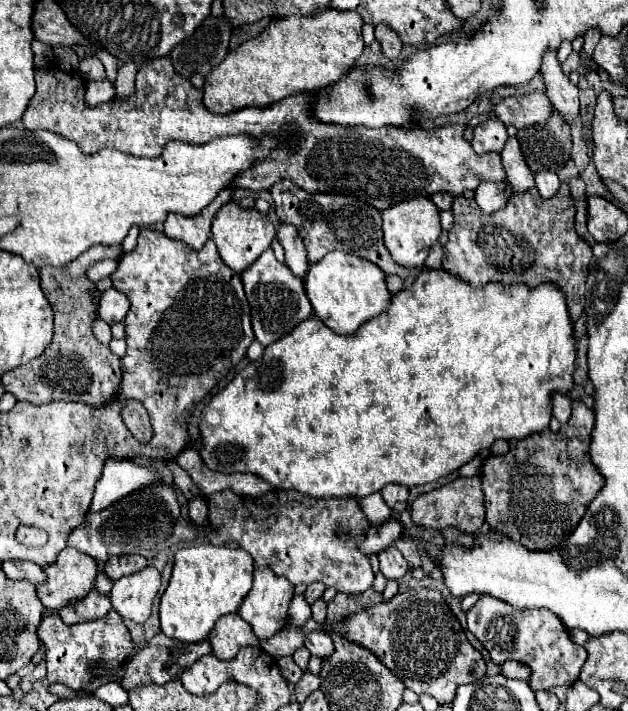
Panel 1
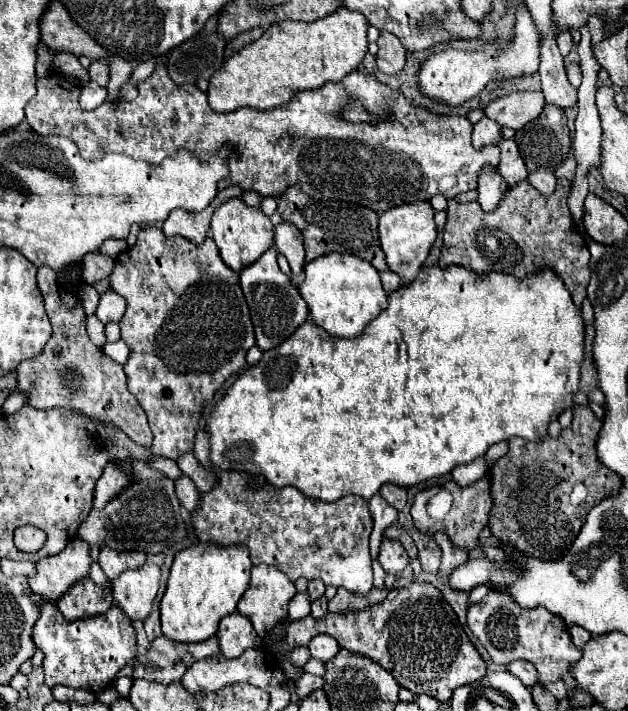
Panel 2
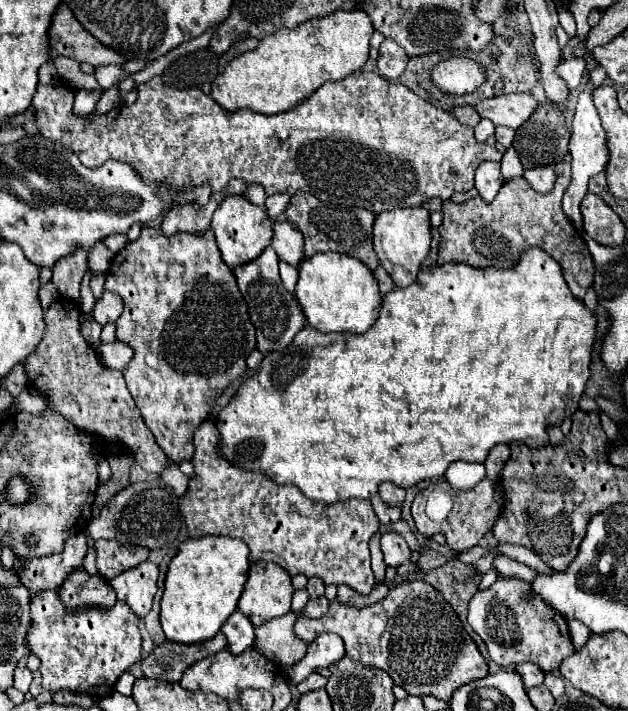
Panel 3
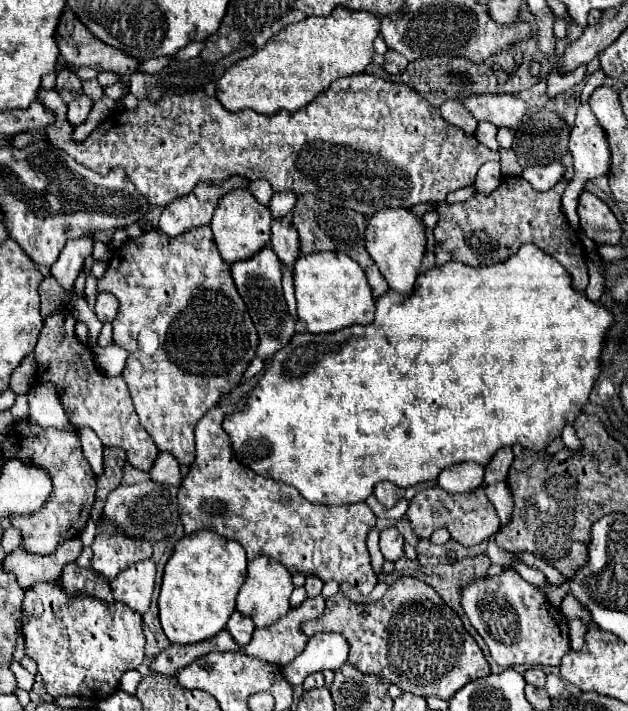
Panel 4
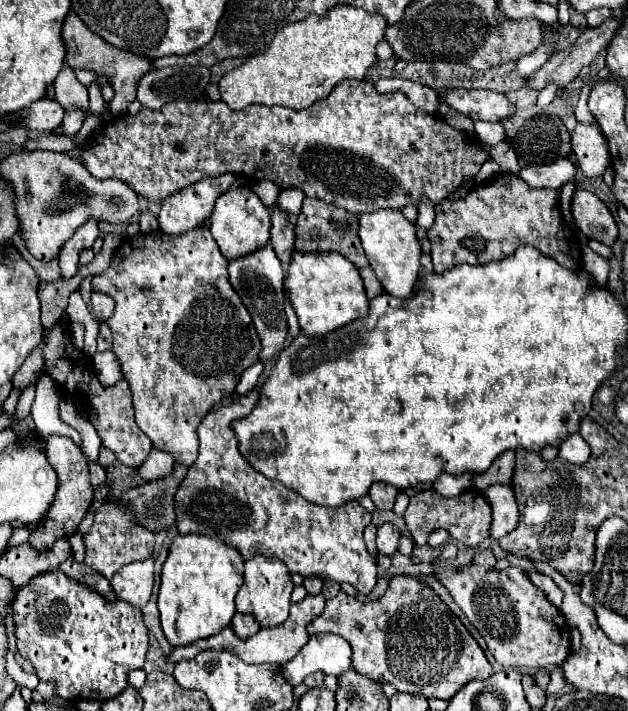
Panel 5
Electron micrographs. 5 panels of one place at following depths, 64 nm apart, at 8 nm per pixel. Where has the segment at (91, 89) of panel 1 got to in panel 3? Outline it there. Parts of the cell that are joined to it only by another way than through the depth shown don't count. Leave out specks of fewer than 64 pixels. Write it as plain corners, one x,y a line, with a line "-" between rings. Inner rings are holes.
78,90
78,92
76,92
76,102
74,102
76,114
82,114
82,116
84,116
84,114
90,114
90,112
96,108
100,96
102,96
102,92

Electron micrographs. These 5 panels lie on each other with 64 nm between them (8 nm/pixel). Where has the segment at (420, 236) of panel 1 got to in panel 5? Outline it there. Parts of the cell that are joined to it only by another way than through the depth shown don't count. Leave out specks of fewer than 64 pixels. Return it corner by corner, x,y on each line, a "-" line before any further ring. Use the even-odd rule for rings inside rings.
376,210
360,216
360,240
368,256
370,266
378,274
384,292
396,298
408,298
414,290
420,268
420,242
416,236
416,224
404,218
400,210

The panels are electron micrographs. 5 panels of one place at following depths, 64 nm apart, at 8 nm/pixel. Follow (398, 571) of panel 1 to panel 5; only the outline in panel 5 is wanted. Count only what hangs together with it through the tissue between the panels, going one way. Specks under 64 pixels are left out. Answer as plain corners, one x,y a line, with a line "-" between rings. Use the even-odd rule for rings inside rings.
382,524
378,528
376,544
378,544
380,554
394,556
398,552
398,540
400,540
400,530
394,524

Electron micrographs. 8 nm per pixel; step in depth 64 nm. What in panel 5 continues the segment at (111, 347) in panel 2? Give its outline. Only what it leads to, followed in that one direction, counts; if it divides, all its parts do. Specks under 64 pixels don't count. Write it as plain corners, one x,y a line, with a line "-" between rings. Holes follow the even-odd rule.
112,350
96,352
92,360
94,360
94,368
96,368
96,374
98,374
98,380
102,384
114,384
114,380
122,378
118,356

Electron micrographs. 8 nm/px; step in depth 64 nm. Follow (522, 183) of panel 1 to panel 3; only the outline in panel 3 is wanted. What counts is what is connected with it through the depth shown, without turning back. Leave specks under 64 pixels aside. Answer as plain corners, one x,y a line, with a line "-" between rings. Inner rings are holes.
508,148
504,152
504,158
502,158
502,176
504,180
512,180
516,176
522,176
524,174
524,166
516,154
514,148

